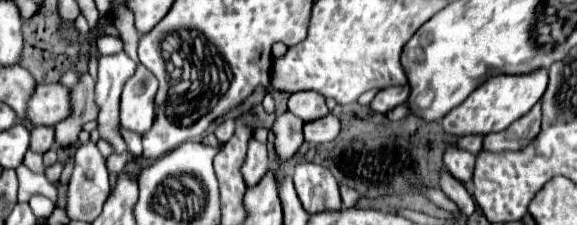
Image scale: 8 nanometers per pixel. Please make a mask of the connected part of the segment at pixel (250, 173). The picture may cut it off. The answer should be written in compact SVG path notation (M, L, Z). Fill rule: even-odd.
M255 137L249 139L249 151L247 151L247 161L243 165L243 177L247 187L253 187L261 181L269 167L269 157L267 157L267 147L265 143L259 143Z

